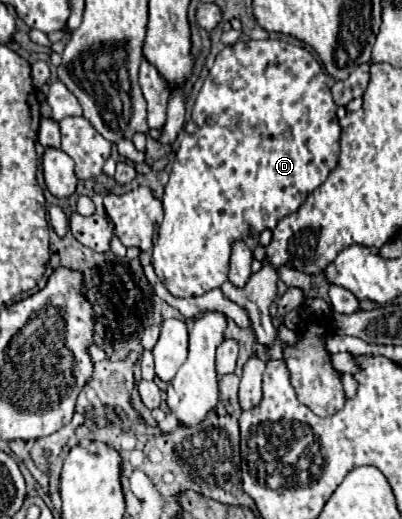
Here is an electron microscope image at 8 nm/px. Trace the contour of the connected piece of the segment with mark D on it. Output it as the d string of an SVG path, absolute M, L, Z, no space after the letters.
M237 40L231 46L225 46L217 58L213 68L209 70L203 88L195 100L191 120L187 122L183 130L183 138L179 144L179 150L173 160L173 168L169 174L169 182L165 186L165 196L163 196L163 222L157 232L157 242L153 246L153 268L163 286L177 298L187 298L187 296L201 296L213 288L221 288L221 284L227 280L229 274L229 256L231 256L231 246L235 240L247 240L249 236L261 234L265 228L275 228L275 224L295 212L303 200L319 188L329 172L337 166L337 156L339 156L339 120L337 120L337 104L333 102L331 90L325 84L325 74L319 66L319 62L311 56L301 46L285 44L279 40Z

